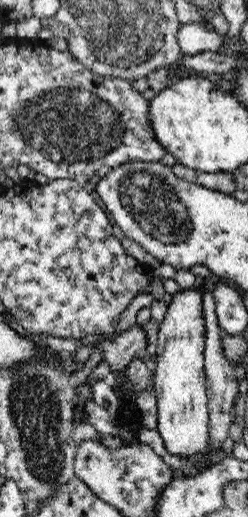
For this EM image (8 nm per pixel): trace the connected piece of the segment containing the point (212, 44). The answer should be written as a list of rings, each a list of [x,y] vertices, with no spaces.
[[[196,22],[181,24],[178,31],[180,52],[184,55],[197,55],[205,51],[221,54],[229,35],[218,34]]]

